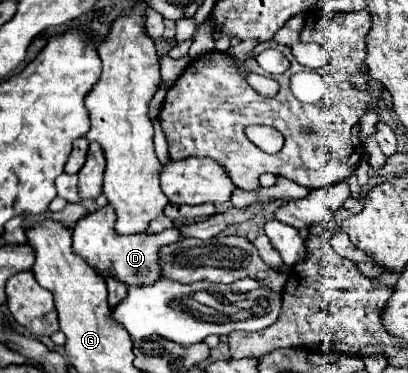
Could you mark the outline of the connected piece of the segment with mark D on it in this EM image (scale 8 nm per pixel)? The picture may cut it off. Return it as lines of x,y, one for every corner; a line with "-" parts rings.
111,205
95,209
73,227
73,251
79,253
91,267
95,267
103,277
111,275
127,285
149,285
159,279
157,251
161,245
175,243
181,239
179,229
165,229
161,233
147,235
117,235
115,233
115,211

